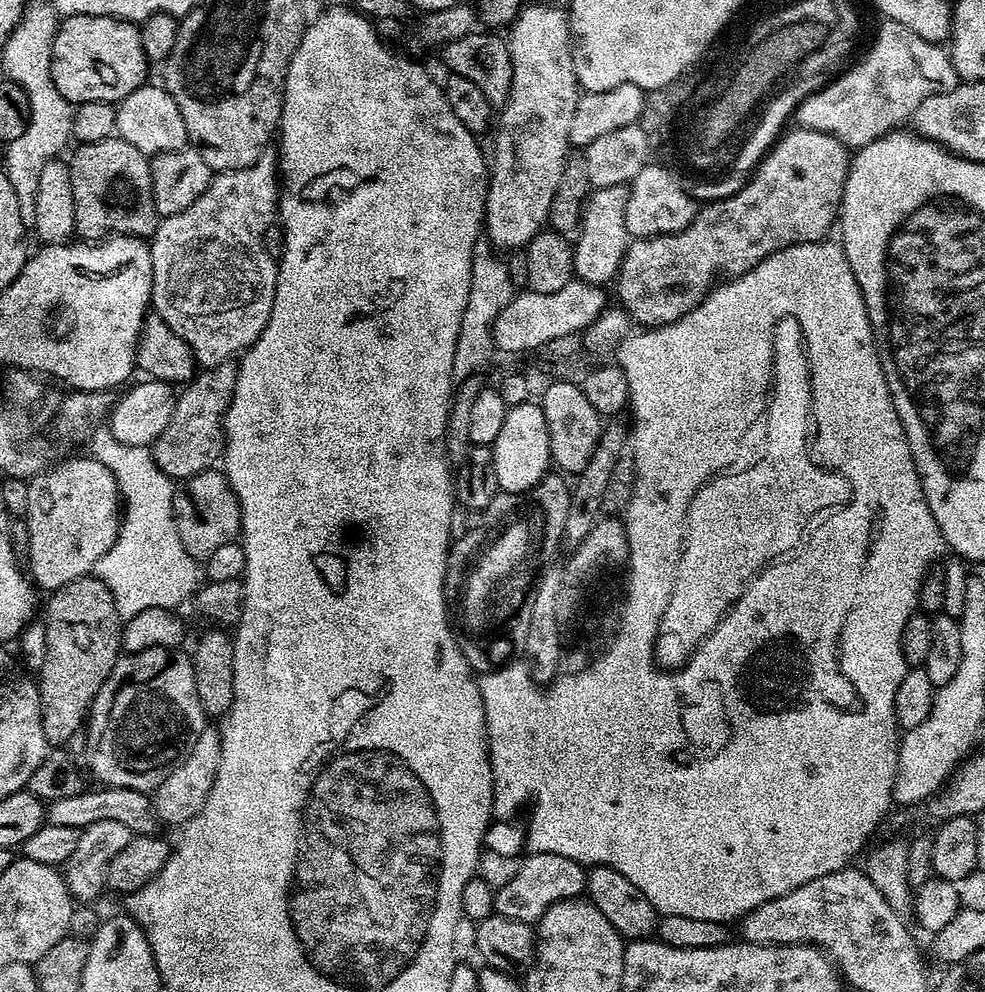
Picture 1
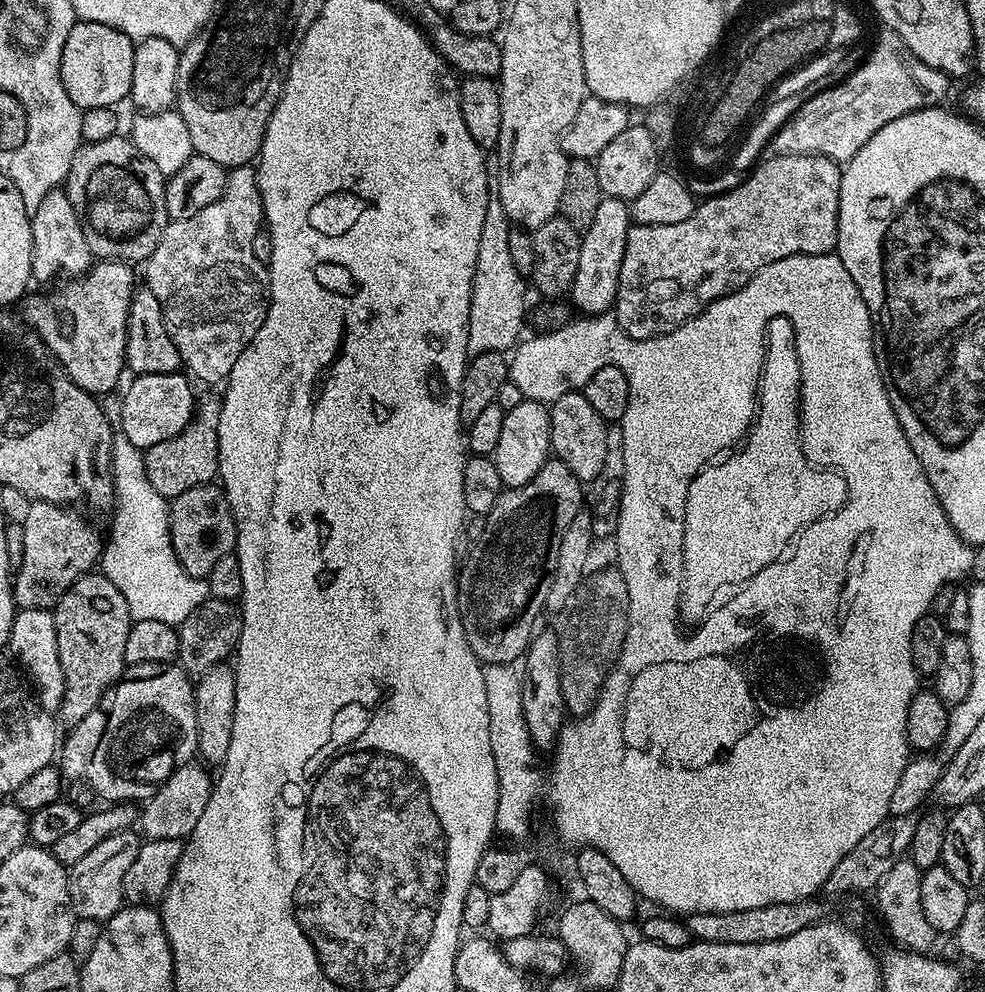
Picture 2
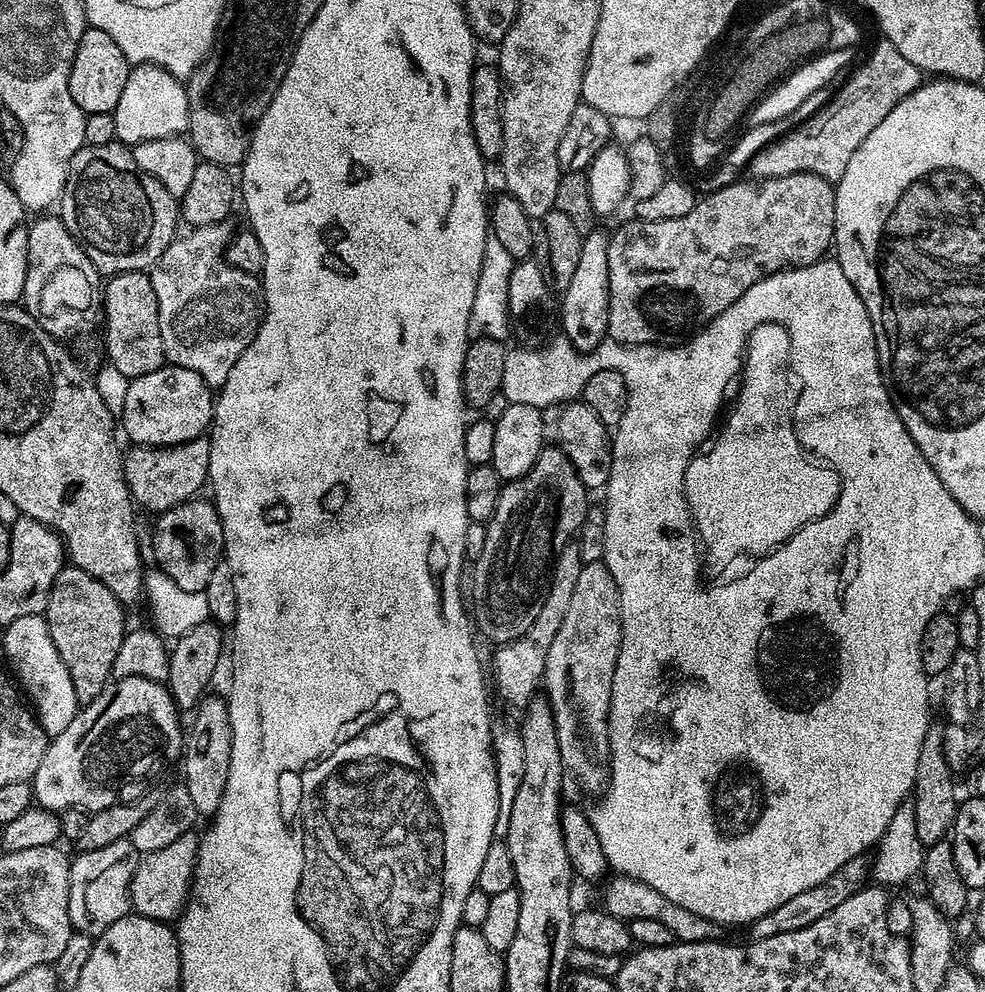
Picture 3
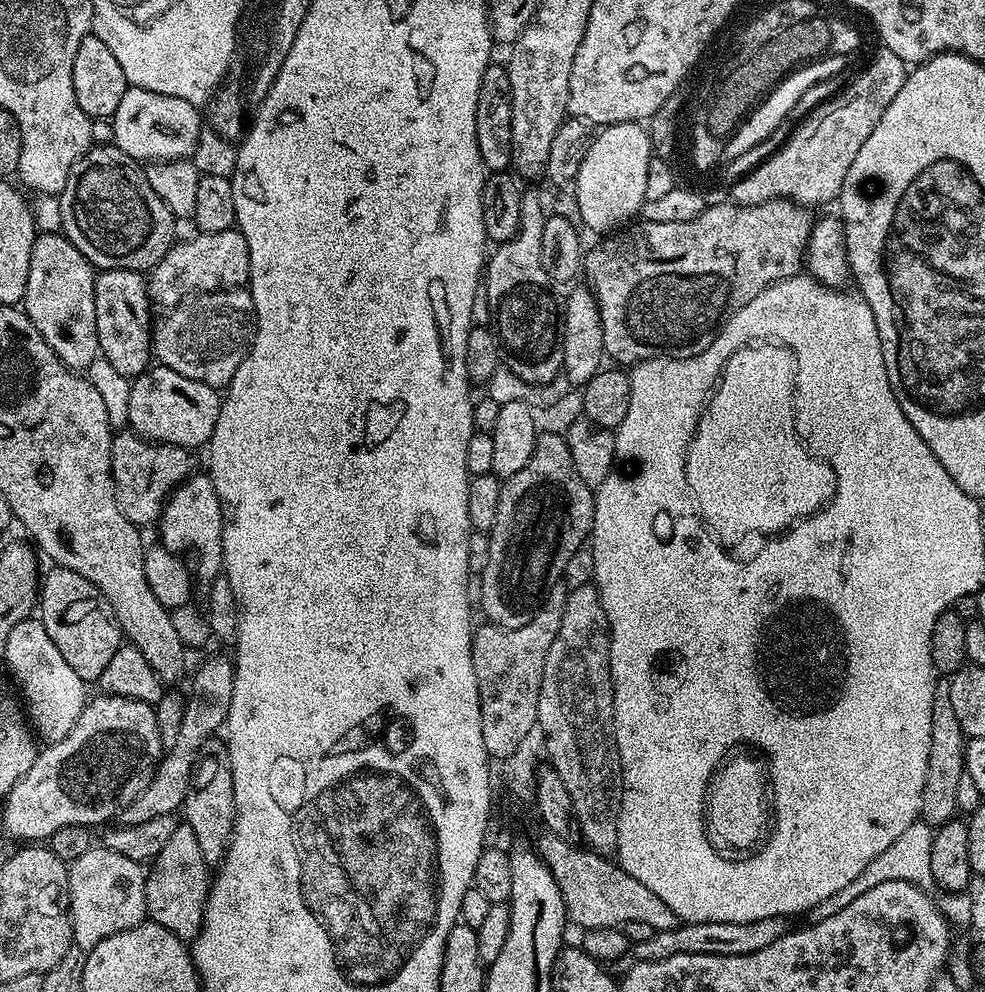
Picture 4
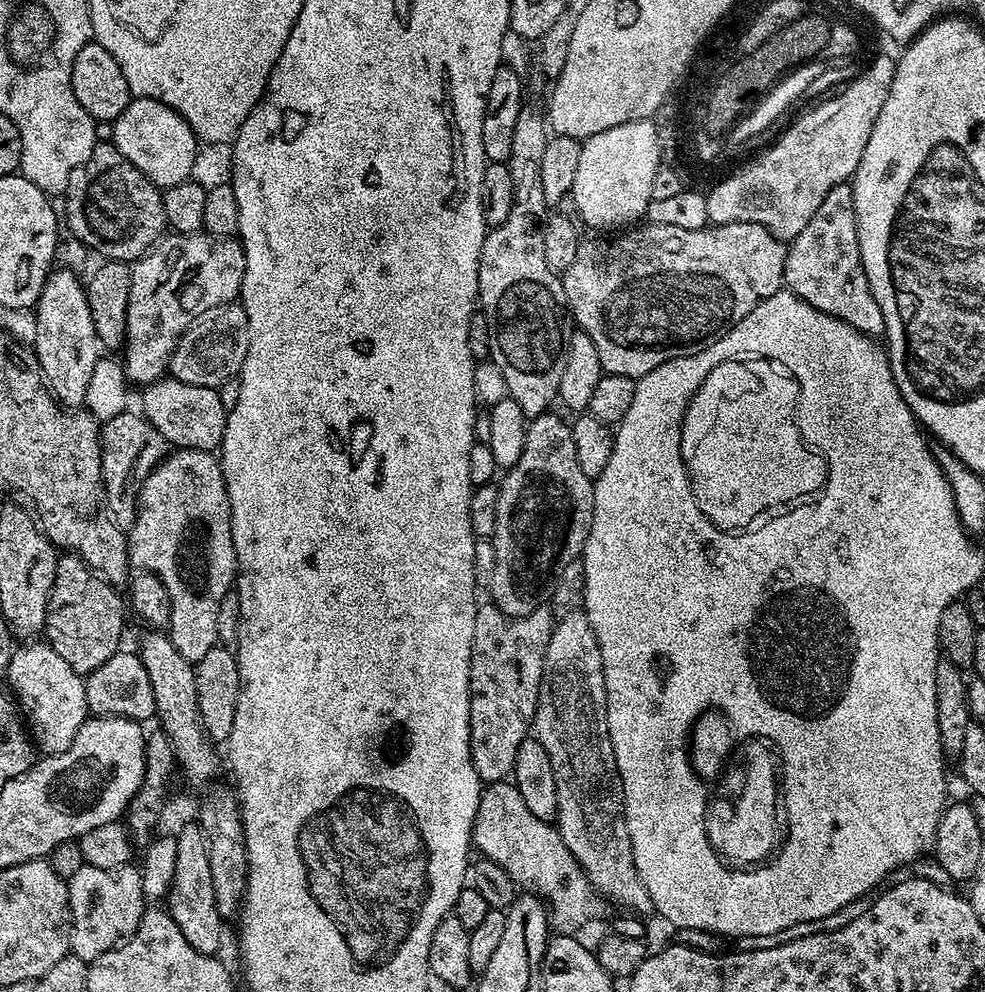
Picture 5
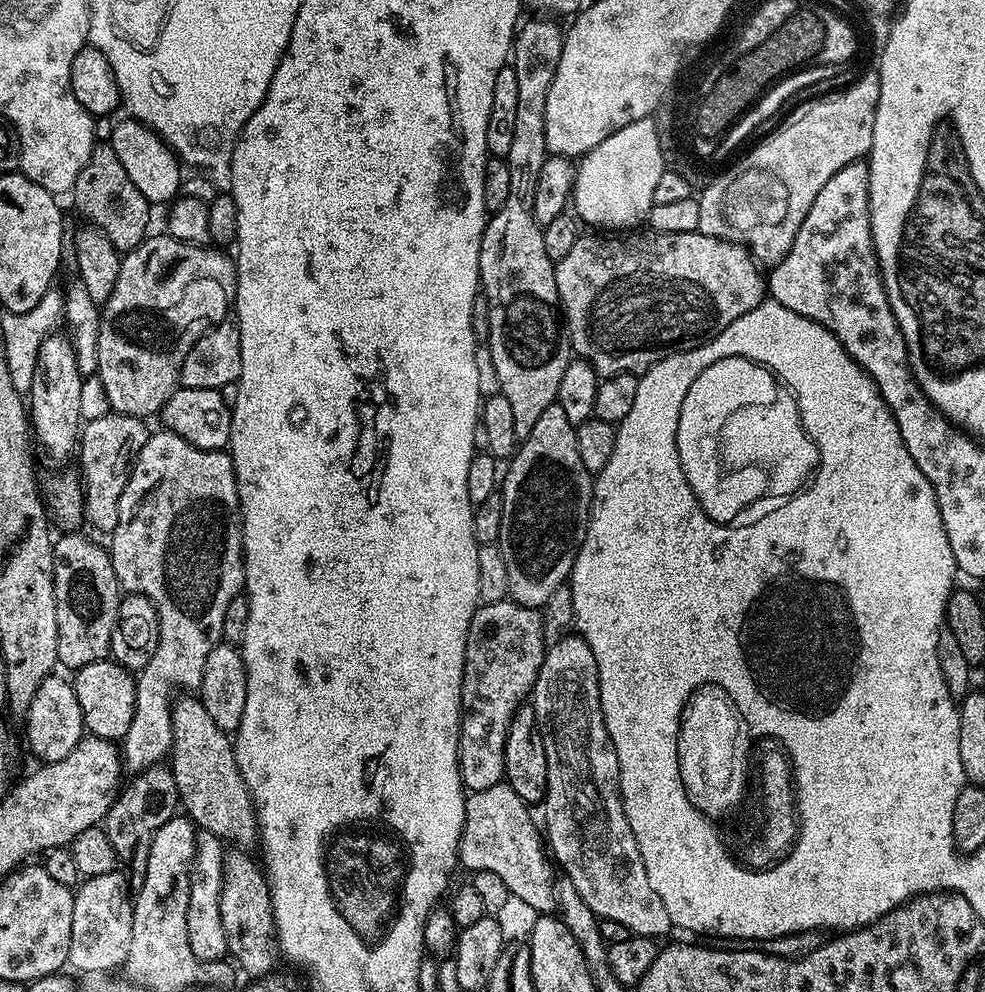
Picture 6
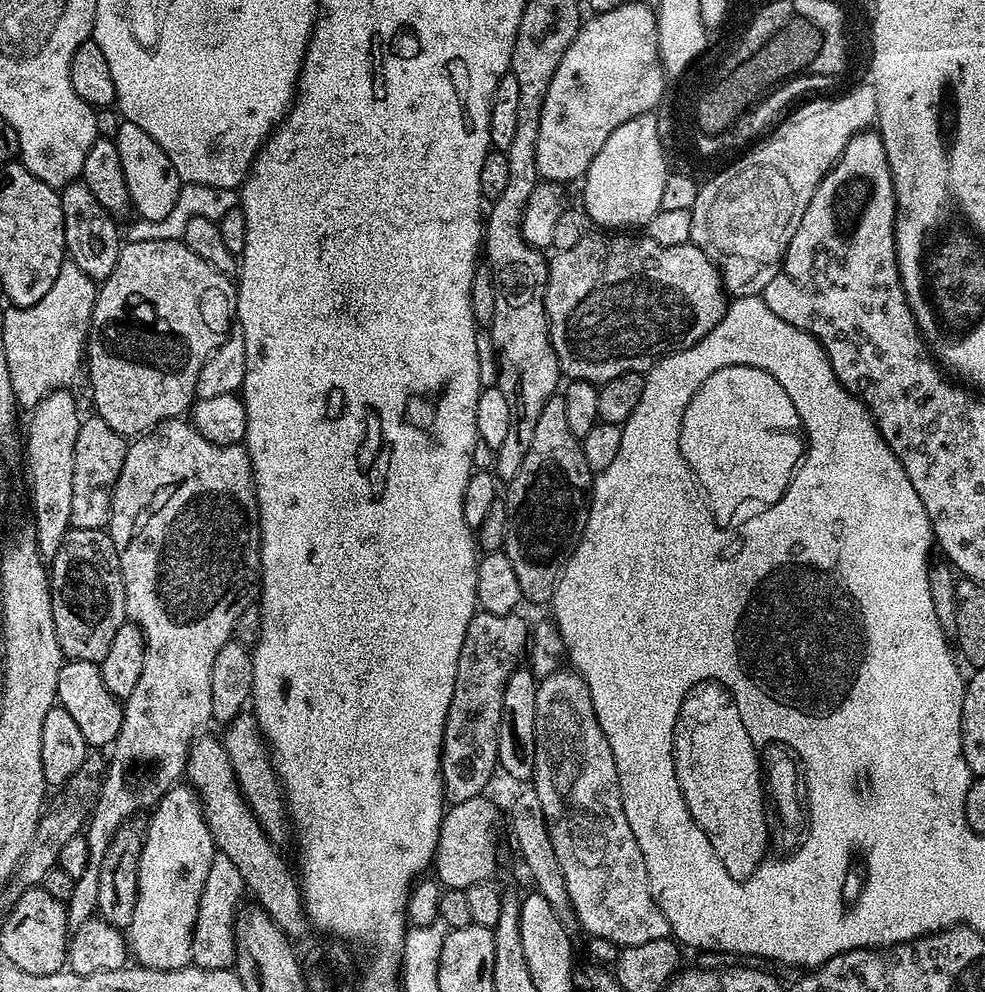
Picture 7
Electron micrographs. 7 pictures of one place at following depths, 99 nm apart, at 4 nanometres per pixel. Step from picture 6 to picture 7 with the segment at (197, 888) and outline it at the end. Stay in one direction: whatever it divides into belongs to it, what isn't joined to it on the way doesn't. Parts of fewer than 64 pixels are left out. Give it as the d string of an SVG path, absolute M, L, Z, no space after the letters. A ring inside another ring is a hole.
M217 852L210 862L210 874L206 874L206 882L202 886L202 898L198 902L198 918L194 922L192 935L192 964L206 970L231 969L236 963L236 939L234 926L236 914L242 907L240 899L246 896L244 879L238 874L234 862L226 858L226 854Z

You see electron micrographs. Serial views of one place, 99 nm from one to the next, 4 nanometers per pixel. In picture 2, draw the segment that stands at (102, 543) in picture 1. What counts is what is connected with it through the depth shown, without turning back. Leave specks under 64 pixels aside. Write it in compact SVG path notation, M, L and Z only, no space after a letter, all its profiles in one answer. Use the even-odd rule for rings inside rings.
M34 500L30 514L22 525L24 537L20 544L20 569L15 569L12 582L12 598L17 609L55 609L60 595L84 573L97 567L102 555L102 540L95 536L78 517L73 509L58 504L47 504Z

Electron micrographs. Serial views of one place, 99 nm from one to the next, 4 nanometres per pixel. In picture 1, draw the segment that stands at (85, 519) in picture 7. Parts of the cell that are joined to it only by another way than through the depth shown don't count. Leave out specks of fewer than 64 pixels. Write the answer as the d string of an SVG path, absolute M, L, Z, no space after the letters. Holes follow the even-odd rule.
M229 362L197 371L179 389L173 416L155 444L152 456L174 482L187 482L191 476L209 471L224 455L224 415L232 401L237 365Z

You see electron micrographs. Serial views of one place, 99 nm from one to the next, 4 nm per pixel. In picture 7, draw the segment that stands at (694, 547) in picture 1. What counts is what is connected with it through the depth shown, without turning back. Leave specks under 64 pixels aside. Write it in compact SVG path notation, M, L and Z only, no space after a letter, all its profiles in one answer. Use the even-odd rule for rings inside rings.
M735 364L710 374L710 378L706 378L706 382L702 382L702 386L694 394L694 398L690 398L690 406L686 406L686 414L682 414L680 449L682 458L686 458L690 470L696 475L696 483L700 485L700 491L708 502L708 510L712 513L716 525L719 528L742 528L746 522L754 520L758 514L770 510L770 506L774 506L774 502L778 502L778 498L782 498L786 486L792 481L792 476L796 473L796 468L806 451L806 437L800 426L798 410L794 410L794 402L790 402L790 394L786 394L786 390L782 390L780 383L766 370L745 364Z

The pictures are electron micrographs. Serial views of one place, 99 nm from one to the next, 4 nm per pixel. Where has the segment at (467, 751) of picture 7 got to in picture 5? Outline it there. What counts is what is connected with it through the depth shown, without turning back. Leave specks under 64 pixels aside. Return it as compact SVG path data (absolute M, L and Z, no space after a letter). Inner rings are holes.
M491 602L481 603L474 614L474 638L470 646L470 754L474 770L485 785L511 777L518 746L529 739L536 719L536 699L544 673L546 646L554 627L554 613L545 606L525 616L508 616Z

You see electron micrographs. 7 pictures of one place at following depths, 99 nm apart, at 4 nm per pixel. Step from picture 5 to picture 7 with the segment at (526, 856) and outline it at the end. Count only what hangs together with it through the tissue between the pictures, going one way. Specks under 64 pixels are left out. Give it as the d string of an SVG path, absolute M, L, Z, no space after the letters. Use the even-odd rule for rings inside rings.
M481 794L470 798L467 802L458 802L445 811L444 820L440 824L438 846L434 861L435 879L444 888L466 889L483 880L491 881L496 872L496 808Z

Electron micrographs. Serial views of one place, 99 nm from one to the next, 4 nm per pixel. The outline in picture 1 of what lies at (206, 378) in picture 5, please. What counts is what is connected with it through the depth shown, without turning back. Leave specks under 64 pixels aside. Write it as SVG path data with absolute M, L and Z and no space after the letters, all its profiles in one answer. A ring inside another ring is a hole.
M270 146L261 154L258 162L254 162L242 170L215 173L211 182L208 183L208 188L198 199L190 202L190 206L186 206L186 210L182 210L173 216L163 217L157 223L156 230L150 237L152 250L151 307L154 309L155 315L162 317L166 326L170 326L170 330L174 330L174 334L178 334L178 338L182 338L191 346L197 365L201 369L227 364L233 358L239 357L241 353L252 347L254 341L262 334L262 330L266 330L266 322L270 322L270 310L274 310L274 290L276 289L278 264L273 256L266 254L264 231L266 226L270 226L277 219L281 191L282 184L278 179L278 152L275 147Z

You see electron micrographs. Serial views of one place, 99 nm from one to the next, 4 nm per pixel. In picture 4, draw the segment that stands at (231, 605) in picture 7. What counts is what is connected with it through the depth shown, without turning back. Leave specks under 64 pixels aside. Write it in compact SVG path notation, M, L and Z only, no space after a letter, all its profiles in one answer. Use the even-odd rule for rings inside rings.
M207 474L196 475L189 475L188 479L182 481L168 497L164 513L160 515L158 521L161 540L159 543L169 553L189 552L193 562L196 563L195 579L211 582L221 575L224 562L222 554L224 515L211 476Z

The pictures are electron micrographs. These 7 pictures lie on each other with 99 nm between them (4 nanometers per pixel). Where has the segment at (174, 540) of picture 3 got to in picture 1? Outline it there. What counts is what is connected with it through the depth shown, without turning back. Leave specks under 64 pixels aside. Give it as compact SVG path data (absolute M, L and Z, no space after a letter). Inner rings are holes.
M220 470L191 476L187 482L179 485L174 498L174 518L178 538L182 538L186 554L190 554L197 562L207 562L218 546L233 543L241 535L240 499L234 494L227 476Z

